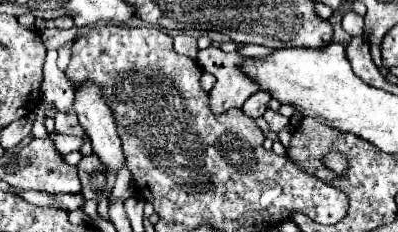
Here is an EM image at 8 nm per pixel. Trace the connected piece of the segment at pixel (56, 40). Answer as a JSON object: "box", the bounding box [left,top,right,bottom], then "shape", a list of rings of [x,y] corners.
{"box":[41,27,81,49],"shape":[[[71,27],[67,31],[61,31],[61,29],[45,29],[45,31],[41,31],[41,37],[43,37],[43,43],[45,43],[47,49],[59,49],[63,43],[73,41],[79,31],[81,31],[81,27]]]}

